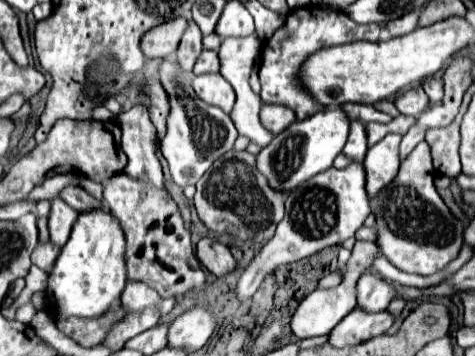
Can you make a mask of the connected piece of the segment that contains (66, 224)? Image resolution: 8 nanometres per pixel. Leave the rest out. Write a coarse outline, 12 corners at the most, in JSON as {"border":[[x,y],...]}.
{"border":[[52,199],[50,241],[58,247],[70,237],[78,211]]}

